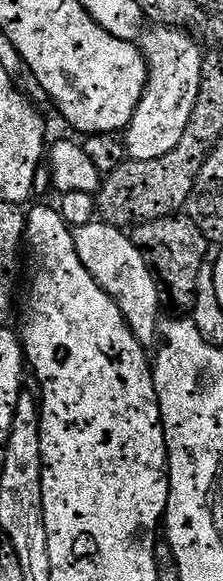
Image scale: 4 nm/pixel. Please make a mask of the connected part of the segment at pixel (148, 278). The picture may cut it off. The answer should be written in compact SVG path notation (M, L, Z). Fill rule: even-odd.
M103 221L95 222L72 227L78 257L82 257L82 265L86 265L90 277L94 277L94 281L98 281L98 285L102 285L102 289L106 289L106 293L116 302L118 309L122 309L122 317L126 317L134 337L138 337L146 349L151 348L157 342L162 326L160 287L142 253L134 245L131 234Z

